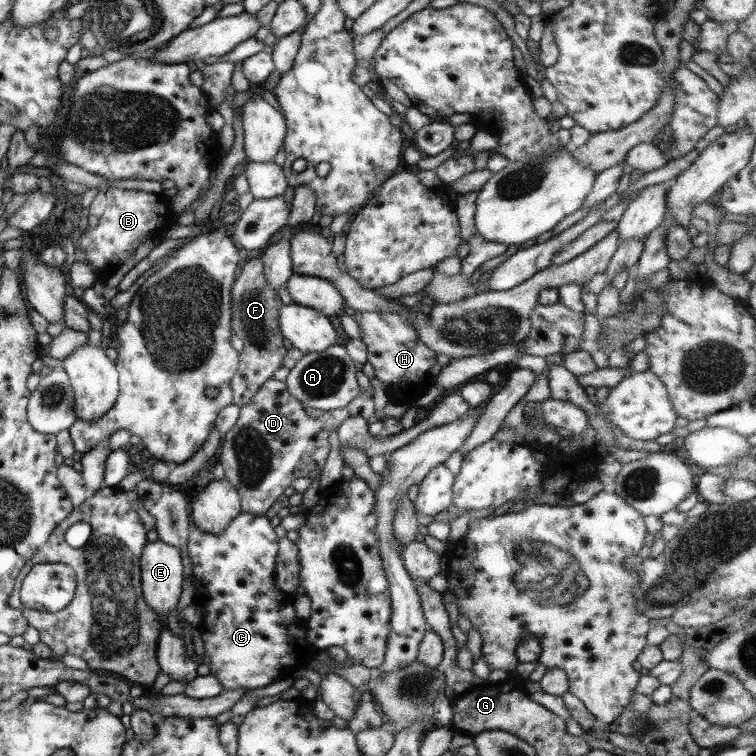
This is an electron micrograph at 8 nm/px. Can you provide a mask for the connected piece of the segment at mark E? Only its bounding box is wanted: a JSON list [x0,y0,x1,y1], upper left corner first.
[139,539,183,619]

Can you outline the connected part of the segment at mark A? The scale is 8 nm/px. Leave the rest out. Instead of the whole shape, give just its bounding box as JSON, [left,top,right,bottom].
[284,345,361,411]

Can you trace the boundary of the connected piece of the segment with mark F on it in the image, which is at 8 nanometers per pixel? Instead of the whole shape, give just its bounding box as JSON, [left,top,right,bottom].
[229,255,286,407]

